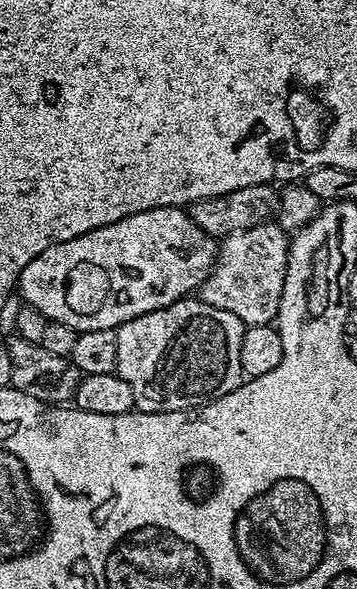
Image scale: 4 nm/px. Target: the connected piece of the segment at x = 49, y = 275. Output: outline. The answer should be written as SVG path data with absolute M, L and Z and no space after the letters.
M157 207L156 209L148 209L144 213L132 213L132 217L124 217L120 221L112 221L112 225L104 225L100 229L92 229L80 237L72 237L72 241L64 241L44 249L44 253L32 257L32 261L28 261L28 265L24 265L24 273L20 273L16 291L19 296L22 294L21 302L25 306L32 309L40 309L40 313L44 313L46 319L55 323L72 325L72 329L76 332L81 333L92 329L116 329L144 313L152 313L156 309L164 309L176 301L187 298L191 293L197 292L201 288L202 283L209 278L210 271L213 270L217 257L218 243L215 236L204 233L204 229L200 229L200 225L196 225L193 217L183 208Z

